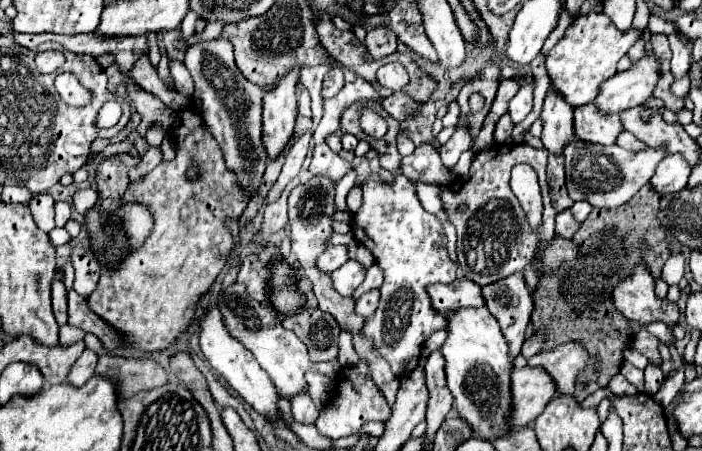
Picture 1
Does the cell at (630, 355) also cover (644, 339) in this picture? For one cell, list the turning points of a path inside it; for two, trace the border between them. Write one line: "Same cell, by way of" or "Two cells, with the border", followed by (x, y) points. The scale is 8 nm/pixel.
Two cells, with the border (632, 345), (635, 350), (638, 350), (641, 354), (647, 357), (650, 363)

